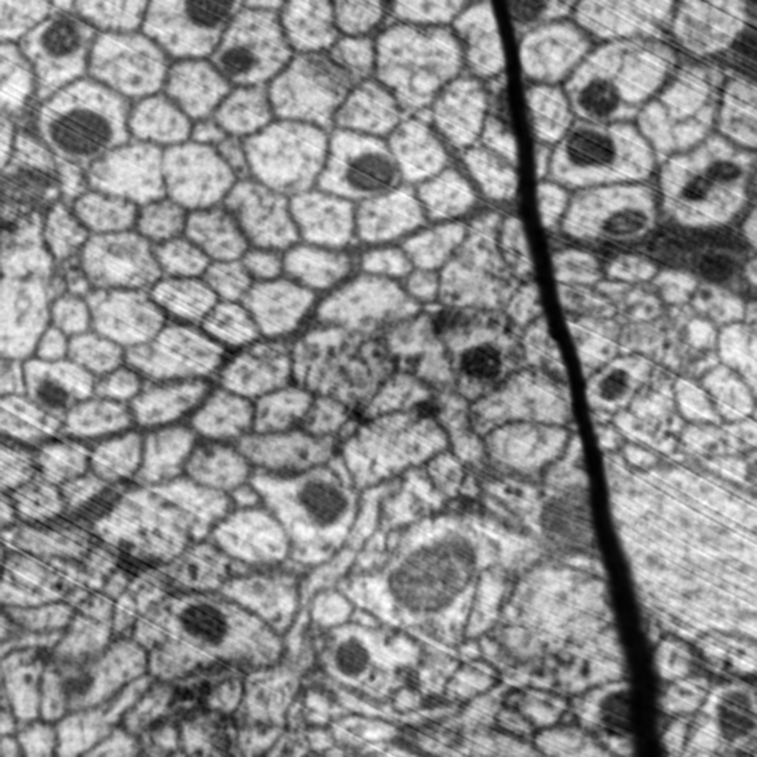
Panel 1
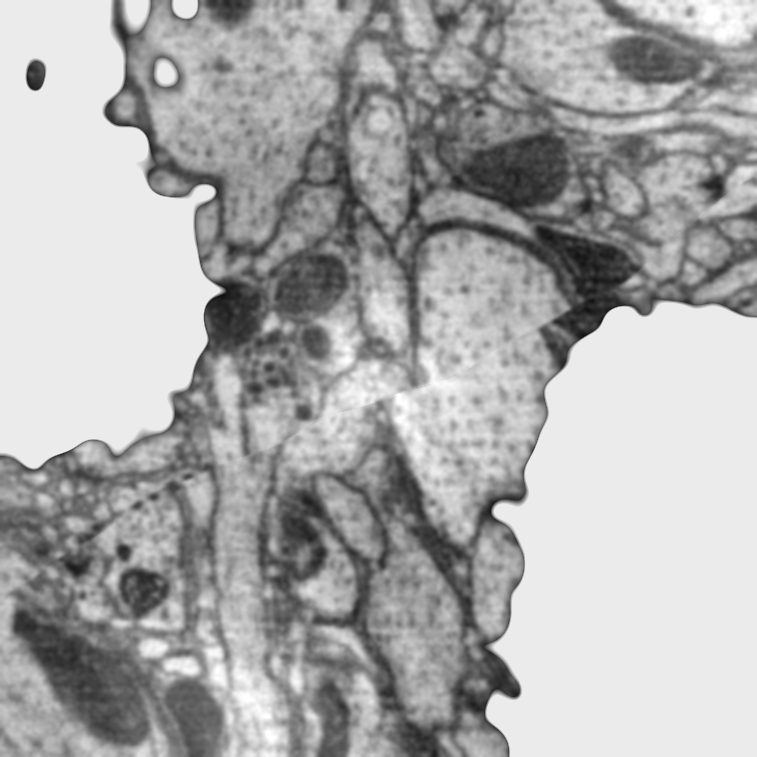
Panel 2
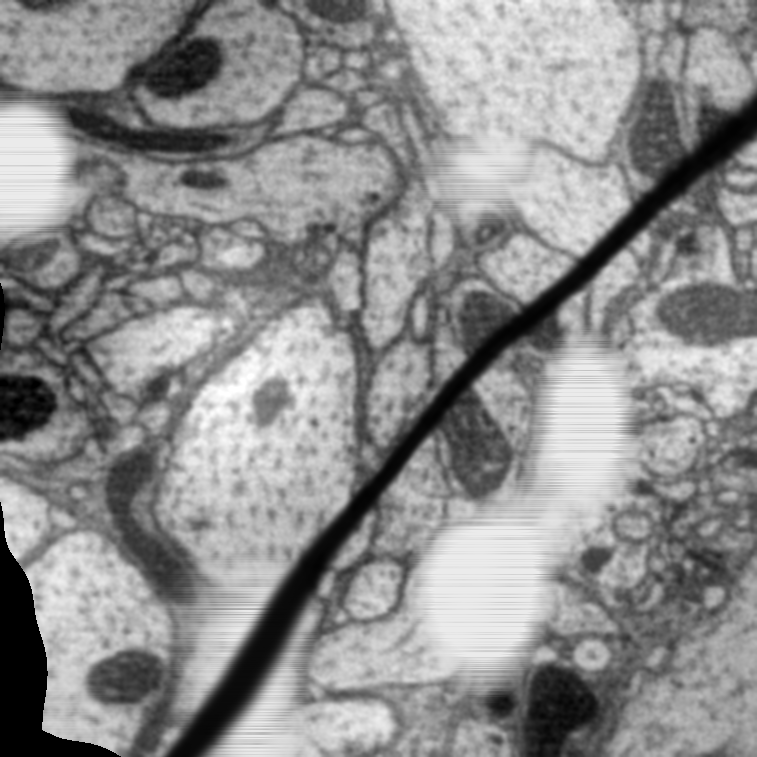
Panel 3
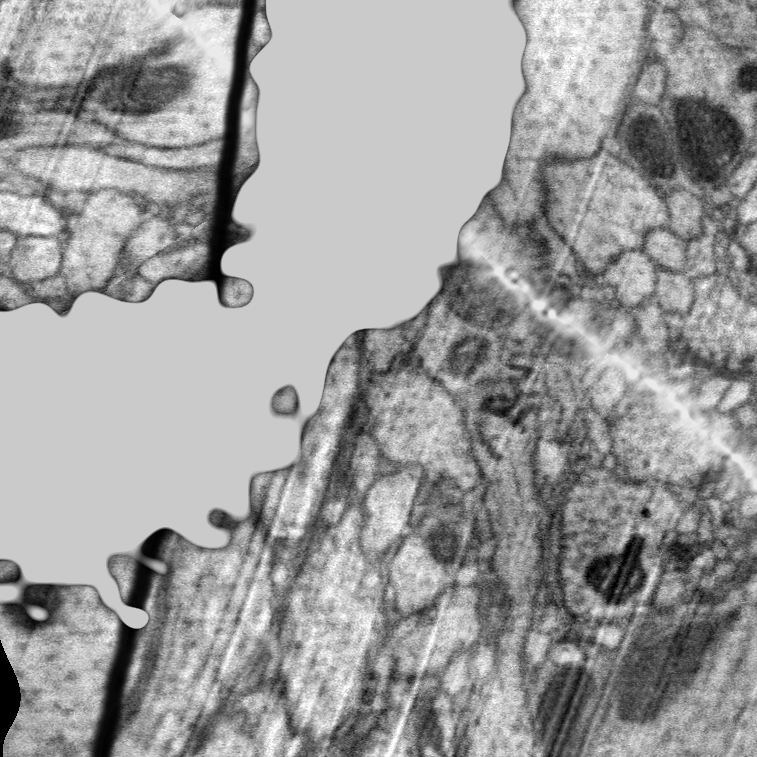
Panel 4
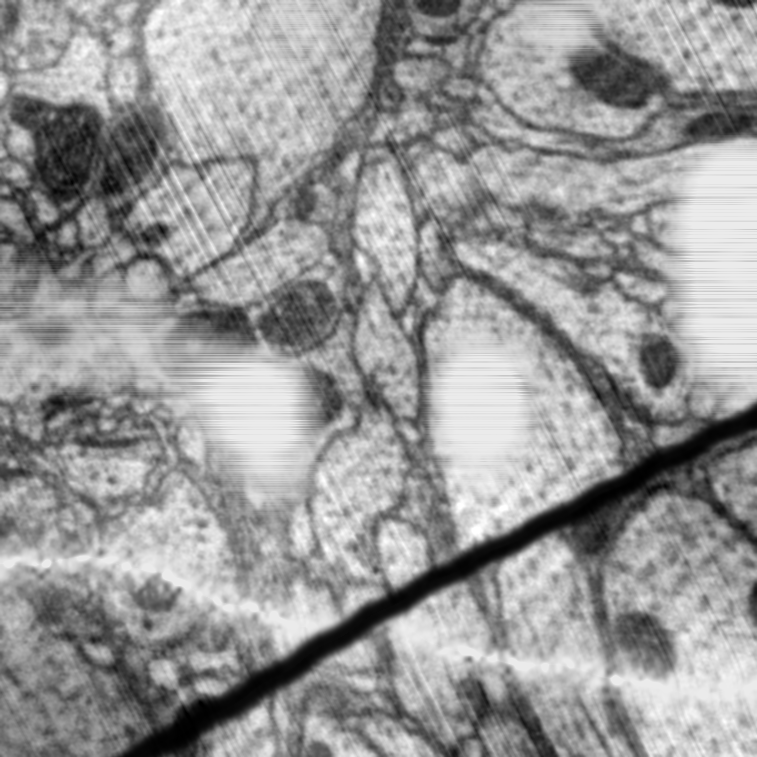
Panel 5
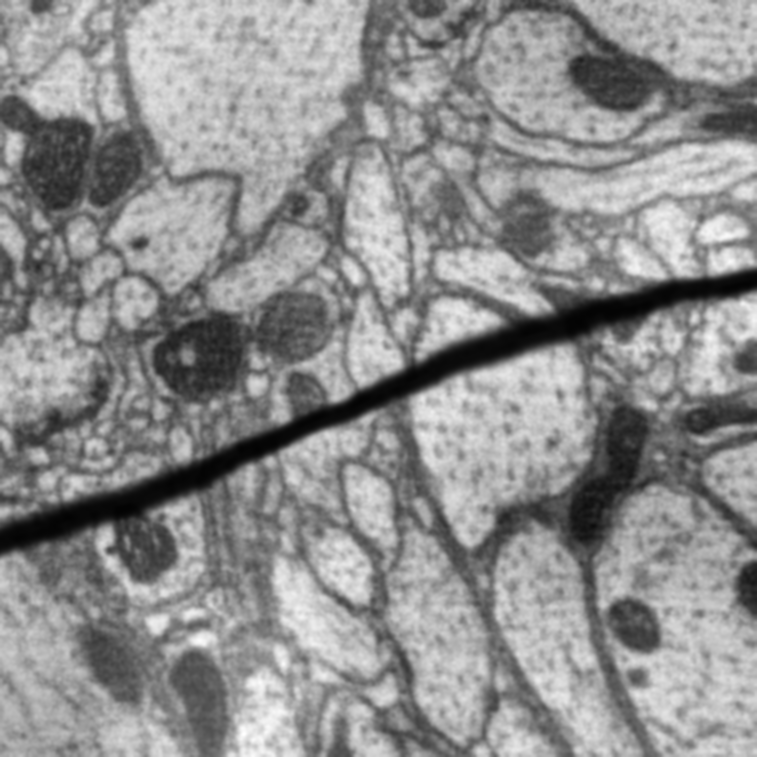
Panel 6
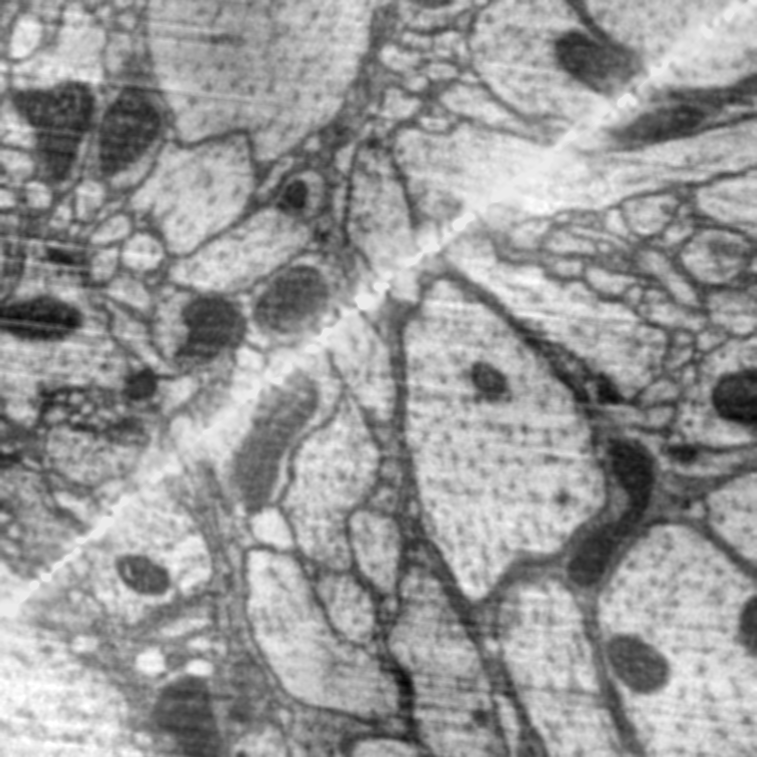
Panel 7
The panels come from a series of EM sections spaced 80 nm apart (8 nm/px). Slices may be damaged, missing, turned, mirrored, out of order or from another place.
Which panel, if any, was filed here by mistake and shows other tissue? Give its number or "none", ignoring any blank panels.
1

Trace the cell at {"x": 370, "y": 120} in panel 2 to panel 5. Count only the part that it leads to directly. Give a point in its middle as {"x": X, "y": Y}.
{"x": 383, "y": 223}

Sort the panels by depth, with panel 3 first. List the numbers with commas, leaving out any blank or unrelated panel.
3, 7, 5, 6, 4, 2

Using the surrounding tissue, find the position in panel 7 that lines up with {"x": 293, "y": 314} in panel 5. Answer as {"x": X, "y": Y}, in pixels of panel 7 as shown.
{"x": 285, "y": 298}

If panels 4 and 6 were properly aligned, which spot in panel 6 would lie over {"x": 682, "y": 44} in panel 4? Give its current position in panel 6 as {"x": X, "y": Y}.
{"x": 79, "y": 73}

